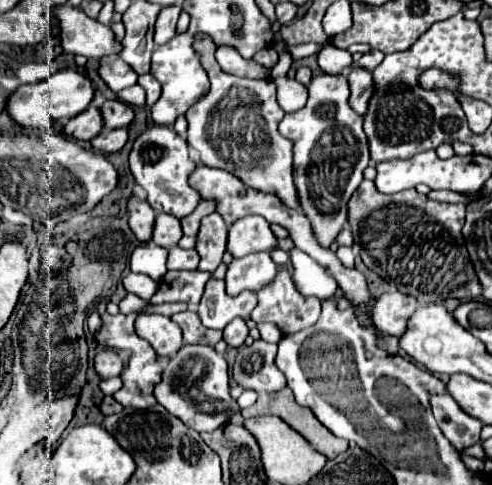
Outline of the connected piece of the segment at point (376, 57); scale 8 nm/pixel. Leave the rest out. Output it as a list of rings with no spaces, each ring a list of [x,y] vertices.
[[[369,50],[367,54],[363,54],[363,56],[361,56],[361,60],[353,62],[353,64],[351,64],[351,68],[359,66],[359,68],[365,68],[365,70],[373,70],[373,68],[383,60],[383,58],[385,58],[385,56],[383,56],[381,52],[377,52],[377,50]]]

